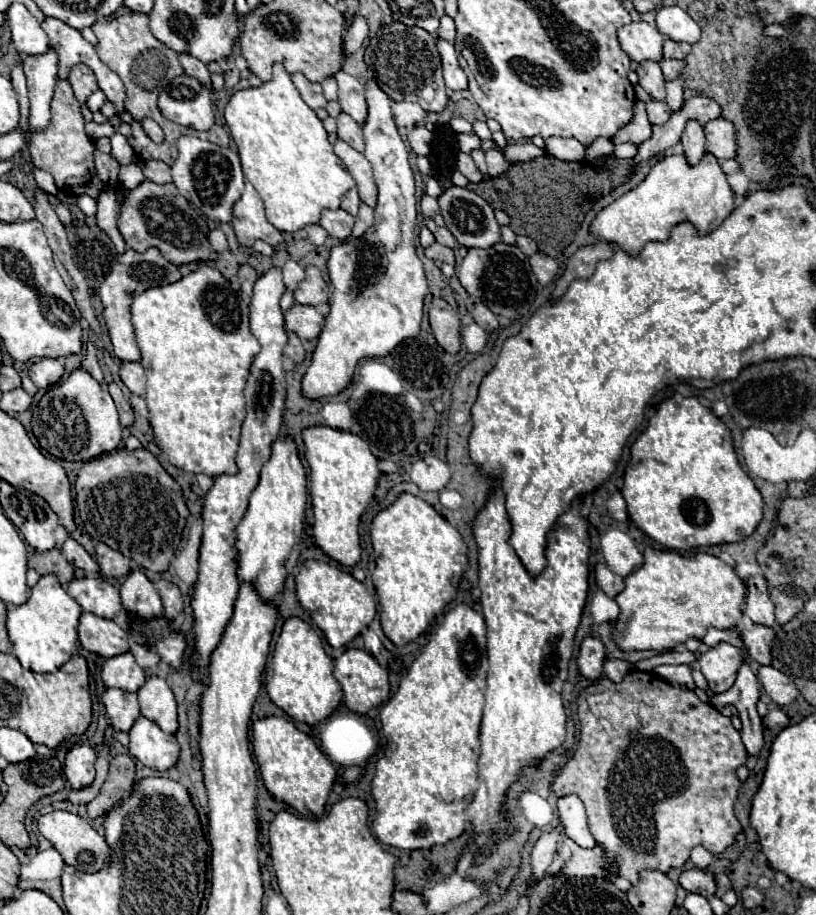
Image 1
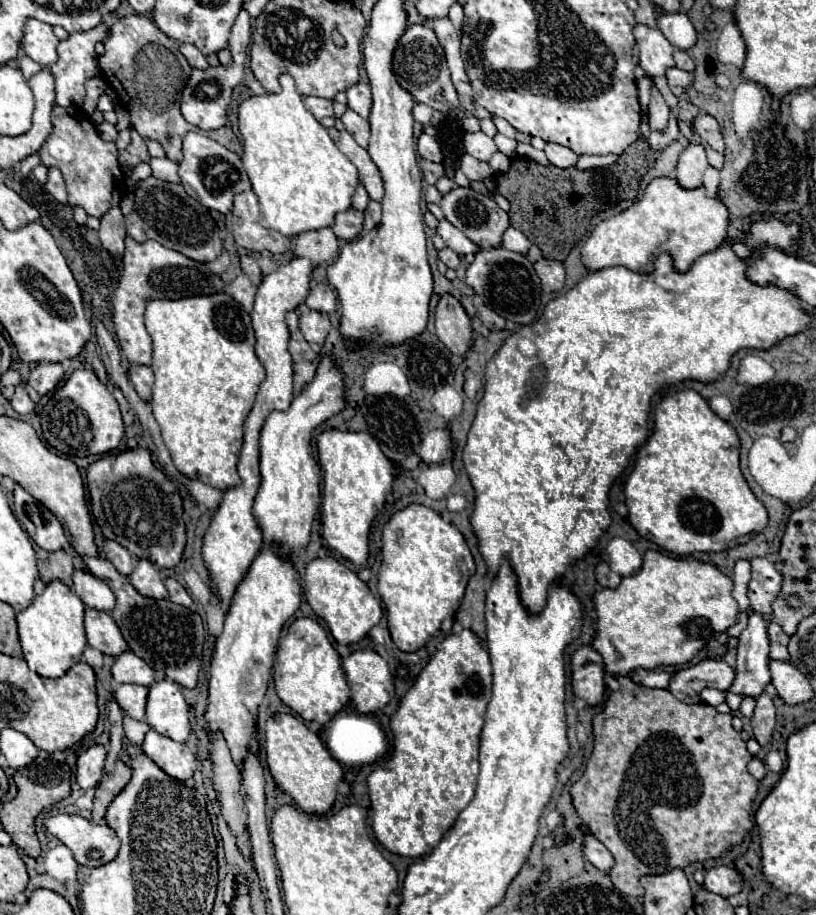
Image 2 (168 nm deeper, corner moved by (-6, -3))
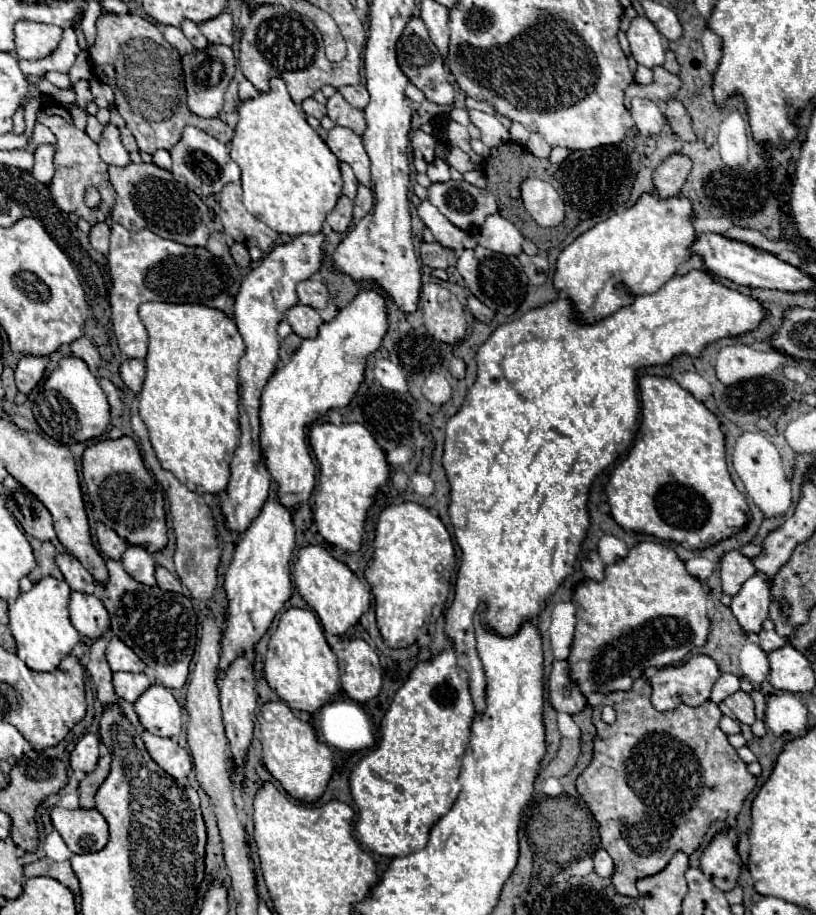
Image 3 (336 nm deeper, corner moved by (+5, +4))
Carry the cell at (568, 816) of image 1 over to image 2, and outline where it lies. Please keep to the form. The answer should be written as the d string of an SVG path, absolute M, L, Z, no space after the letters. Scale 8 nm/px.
M581 826L579 830L583 832L583 854L585 854L585 858L593 866L597 866L599 870L609 872L611 870L611 864L613 864L613 856L609 854L609 850L591 832L587 832L585 826Z

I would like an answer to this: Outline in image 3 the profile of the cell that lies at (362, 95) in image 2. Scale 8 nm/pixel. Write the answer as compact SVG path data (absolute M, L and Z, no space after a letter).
M362 83L362 85L354 85L354 87L340 87L338 89L342 95L344 95L344 99L350 103L350 105L354 105L356 109L364 109L366 105L368 105L368 101L370 101L370 95L368 95L368 89L366 89L366 85Z

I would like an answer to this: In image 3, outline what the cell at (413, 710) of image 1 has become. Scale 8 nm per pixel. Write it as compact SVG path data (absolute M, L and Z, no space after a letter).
M446 649L412 669L408 681L396 691L390 709L380 723L380 743L376 751L366 753L350 773L350 793L358 807L354 835L362 847L384 857L404 857L428 843L432 825L450 811L460 793L460 757L470 739L472 719L474 703L468 691L468 673L458 667L452 649Z

